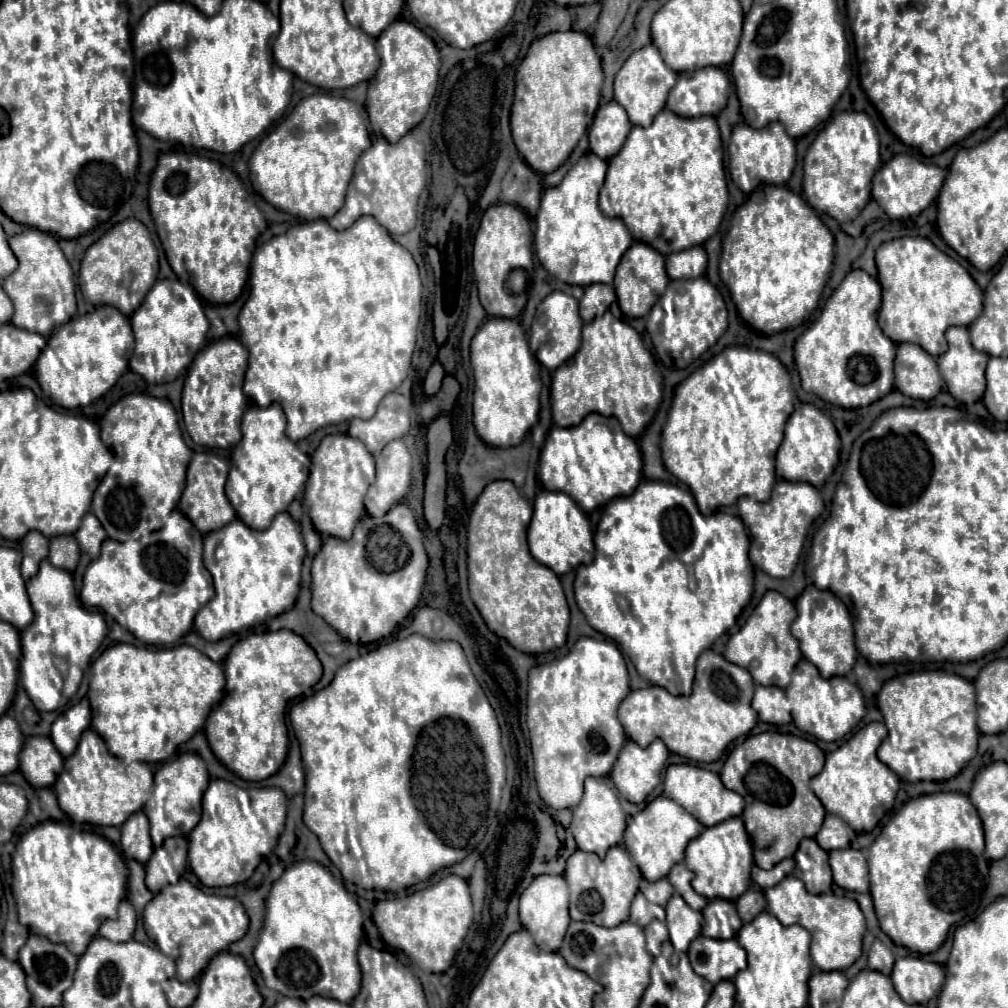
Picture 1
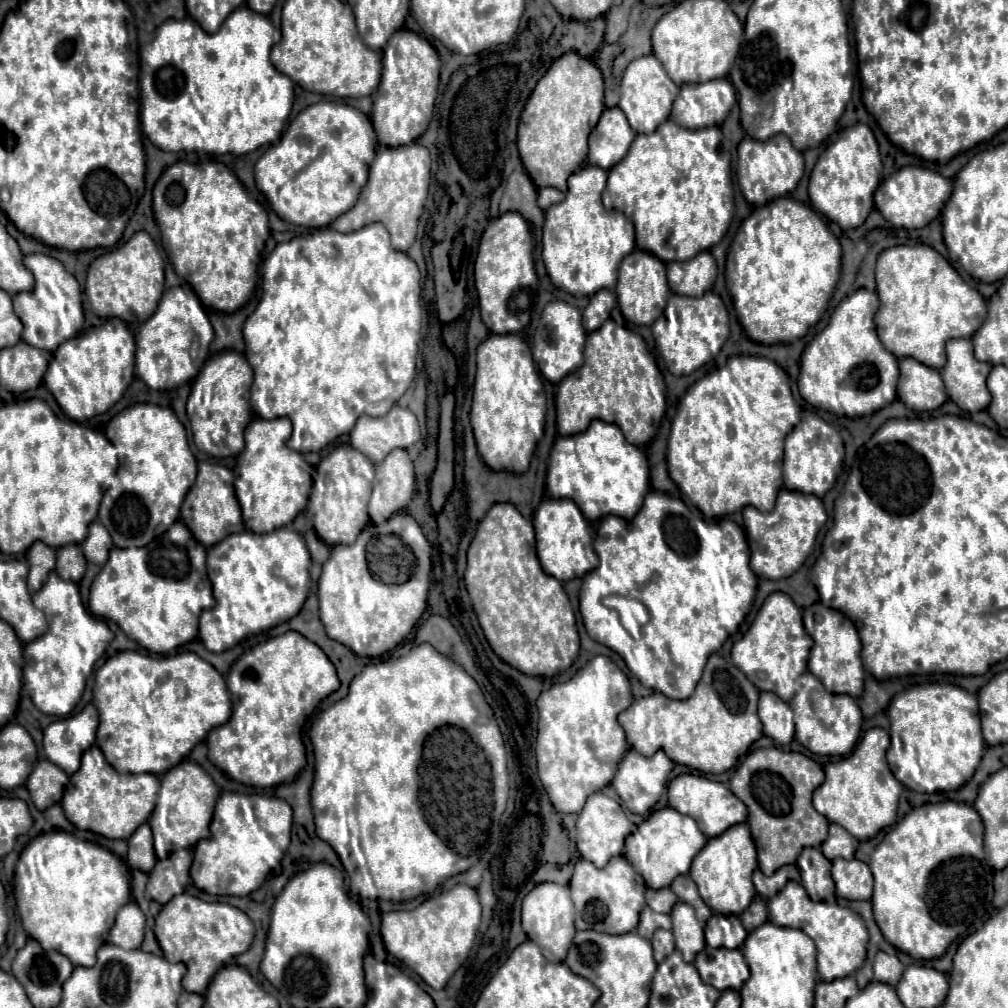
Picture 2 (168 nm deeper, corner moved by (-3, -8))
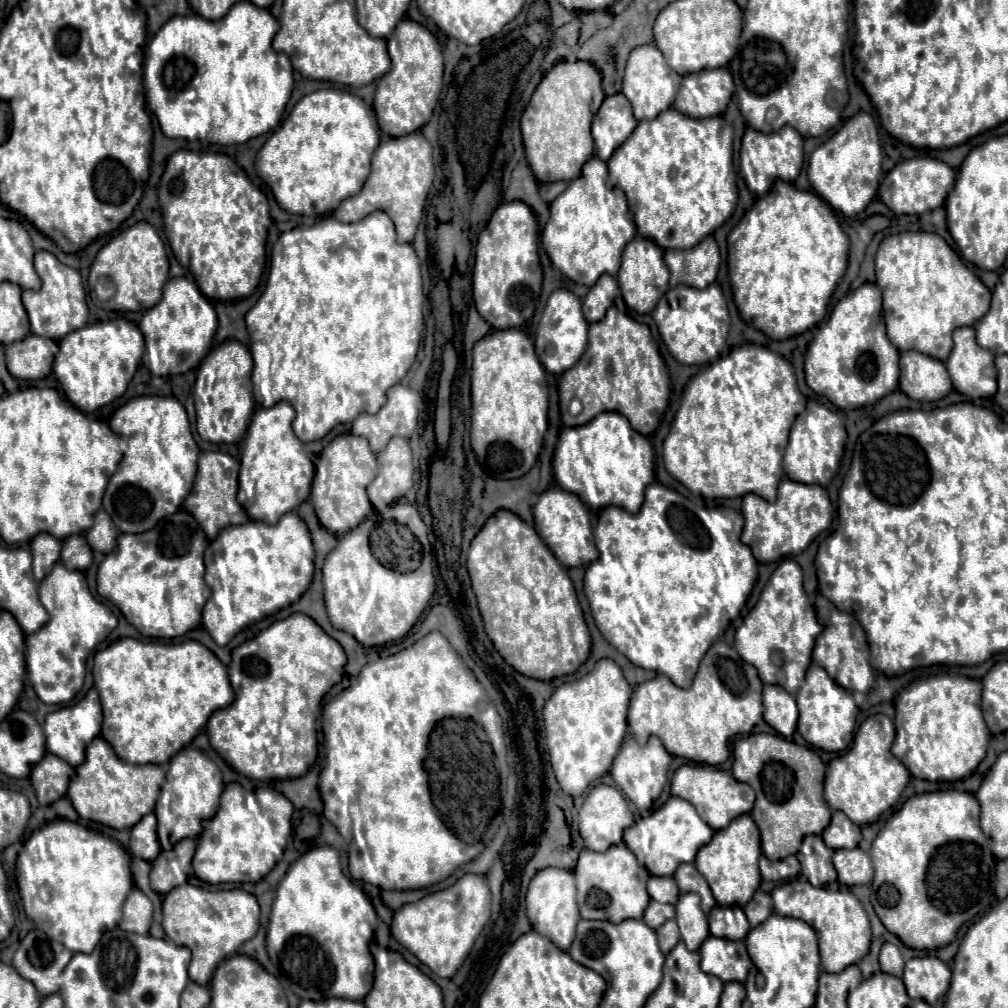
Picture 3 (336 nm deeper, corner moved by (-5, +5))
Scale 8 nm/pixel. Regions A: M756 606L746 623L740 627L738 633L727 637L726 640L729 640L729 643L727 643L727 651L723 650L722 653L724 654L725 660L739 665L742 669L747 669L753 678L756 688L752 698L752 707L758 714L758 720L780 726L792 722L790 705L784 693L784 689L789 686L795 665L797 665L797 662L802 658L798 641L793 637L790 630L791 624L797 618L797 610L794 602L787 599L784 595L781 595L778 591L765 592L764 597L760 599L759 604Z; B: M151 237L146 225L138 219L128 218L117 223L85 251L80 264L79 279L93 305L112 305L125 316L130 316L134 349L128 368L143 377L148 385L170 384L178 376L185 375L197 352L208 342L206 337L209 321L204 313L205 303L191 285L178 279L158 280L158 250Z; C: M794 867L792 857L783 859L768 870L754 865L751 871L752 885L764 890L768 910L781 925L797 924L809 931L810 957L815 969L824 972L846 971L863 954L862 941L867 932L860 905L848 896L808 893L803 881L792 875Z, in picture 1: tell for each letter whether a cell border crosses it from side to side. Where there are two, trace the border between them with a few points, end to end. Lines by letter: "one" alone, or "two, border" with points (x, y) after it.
A: two, border (756, 686), (759, 684), (776, 685), (783, 689)
B: two, border (157, 279), (143, 298), (130, 316)
C: two, border (791, 874), (789, 873), (776, 884), (764, 890)

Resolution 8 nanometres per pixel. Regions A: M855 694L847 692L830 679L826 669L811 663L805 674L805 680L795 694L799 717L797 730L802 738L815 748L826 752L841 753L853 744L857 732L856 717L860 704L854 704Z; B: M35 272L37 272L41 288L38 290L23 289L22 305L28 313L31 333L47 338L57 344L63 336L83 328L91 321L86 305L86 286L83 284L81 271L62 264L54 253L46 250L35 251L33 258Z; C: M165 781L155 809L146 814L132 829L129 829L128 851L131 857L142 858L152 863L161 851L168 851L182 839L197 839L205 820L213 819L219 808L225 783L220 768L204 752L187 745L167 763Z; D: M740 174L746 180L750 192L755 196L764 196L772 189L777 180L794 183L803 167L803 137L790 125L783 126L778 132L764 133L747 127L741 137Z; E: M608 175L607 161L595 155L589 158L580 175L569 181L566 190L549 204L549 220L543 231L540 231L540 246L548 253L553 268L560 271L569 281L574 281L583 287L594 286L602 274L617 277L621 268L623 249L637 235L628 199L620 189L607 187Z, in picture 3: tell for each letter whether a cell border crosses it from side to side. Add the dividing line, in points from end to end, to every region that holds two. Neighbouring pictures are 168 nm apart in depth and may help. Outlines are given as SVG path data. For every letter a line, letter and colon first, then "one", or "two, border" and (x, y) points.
A: one
B: one
C: two, border (152, 813), (156, 816), (157, 841), (161, 850)
D: one
E: one

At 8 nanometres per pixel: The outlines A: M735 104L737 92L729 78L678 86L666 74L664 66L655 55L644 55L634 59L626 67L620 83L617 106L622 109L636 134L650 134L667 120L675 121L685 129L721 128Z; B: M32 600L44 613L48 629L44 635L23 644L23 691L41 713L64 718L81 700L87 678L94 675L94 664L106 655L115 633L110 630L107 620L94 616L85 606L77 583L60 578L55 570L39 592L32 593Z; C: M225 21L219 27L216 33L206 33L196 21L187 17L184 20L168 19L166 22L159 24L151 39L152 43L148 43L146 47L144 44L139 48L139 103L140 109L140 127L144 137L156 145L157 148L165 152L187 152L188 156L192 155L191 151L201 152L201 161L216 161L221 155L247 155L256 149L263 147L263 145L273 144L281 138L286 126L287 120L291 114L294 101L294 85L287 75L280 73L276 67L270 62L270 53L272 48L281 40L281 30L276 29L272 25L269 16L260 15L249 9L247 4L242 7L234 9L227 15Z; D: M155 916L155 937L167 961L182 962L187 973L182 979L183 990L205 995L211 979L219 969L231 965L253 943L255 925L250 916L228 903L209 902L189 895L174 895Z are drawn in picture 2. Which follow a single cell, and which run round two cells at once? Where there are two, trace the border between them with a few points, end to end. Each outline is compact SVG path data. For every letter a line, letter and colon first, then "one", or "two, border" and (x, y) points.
A: two, border (681, 86), (673, 100), (668, 116), (669, 119)
B: one
C: one
D: one

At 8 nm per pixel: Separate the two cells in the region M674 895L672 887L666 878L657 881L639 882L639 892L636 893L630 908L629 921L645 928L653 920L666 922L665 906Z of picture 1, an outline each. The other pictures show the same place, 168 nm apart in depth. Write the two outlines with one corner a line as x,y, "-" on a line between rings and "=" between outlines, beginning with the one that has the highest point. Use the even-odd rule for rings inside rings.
642,878
642,881
639,882
639,892
645,896
647,901
665,907
669,898
674,895
674,887
666,878
657,881
646,881
=
638,892
631,904
628,920
635,925
640,925
641,928
645,928
653,920
666,922
665,908
647,901
645,896

